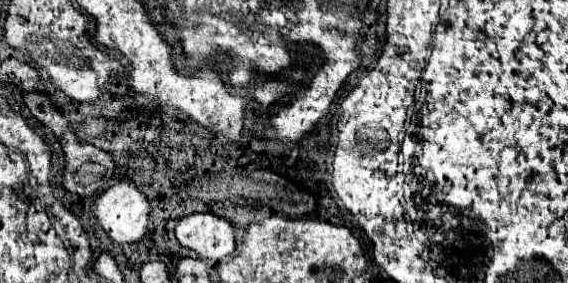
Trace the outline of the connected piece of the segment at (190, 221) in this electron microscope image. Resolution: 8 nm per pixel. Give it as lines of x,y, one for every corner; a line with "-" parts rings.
213,213
183,217
175,227
175,235
183,247
193,249
203,259
213,261
223,261
237,247
231,221

